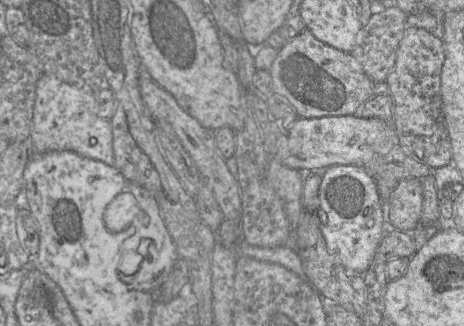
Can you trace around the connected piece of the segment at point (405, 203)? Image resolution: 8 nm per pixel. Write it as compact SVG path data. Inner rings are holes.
M421 179L399 181L388 202L389 228L413 232L421 223L423 188Z

